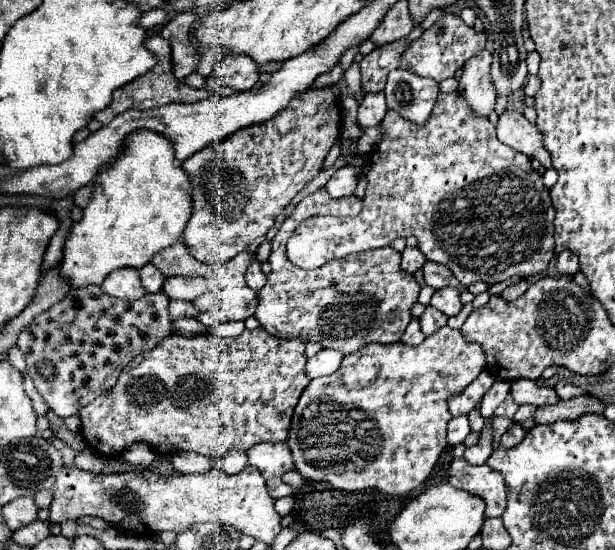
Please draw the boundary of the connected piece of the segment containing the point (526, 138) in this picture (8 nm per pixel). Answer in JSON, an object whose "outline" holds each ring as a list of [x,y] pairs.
{"outline":[[[505,111],[503,115],[499,115],[495,129],[497,139],[501,139],[505,145],[529,155],[531,159],[537,159],[545,169],[551,167],[551,155],[543,145],[541,131],[537,129],[537,125],[529,123],[523,113]]]}

